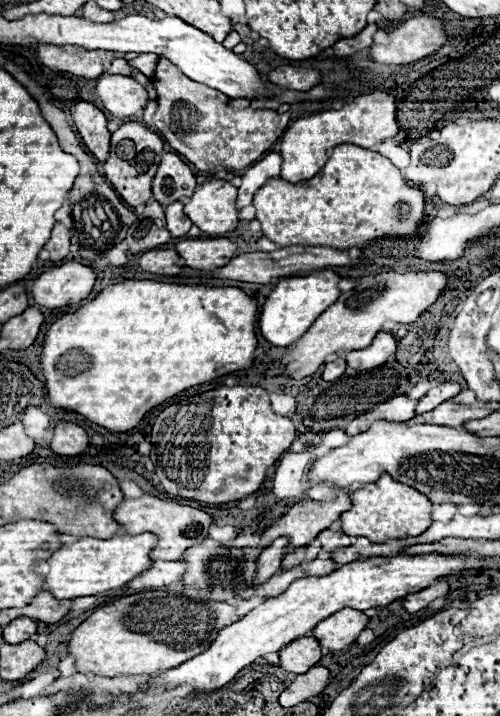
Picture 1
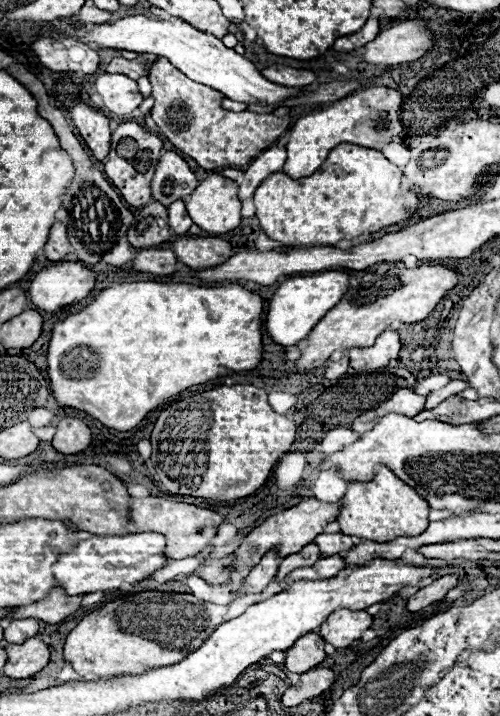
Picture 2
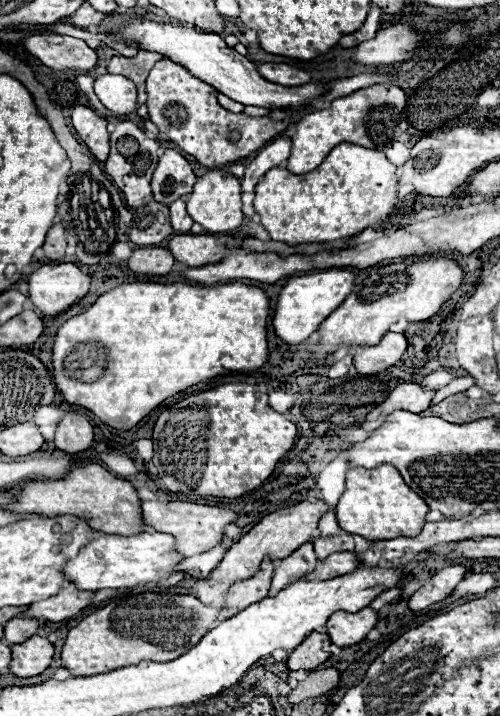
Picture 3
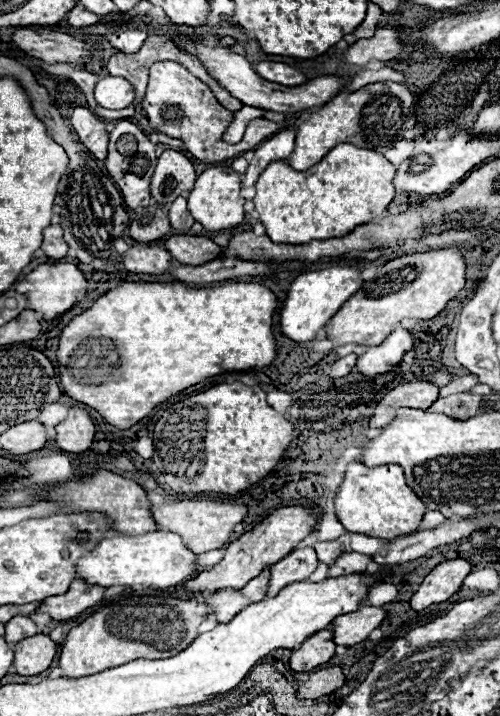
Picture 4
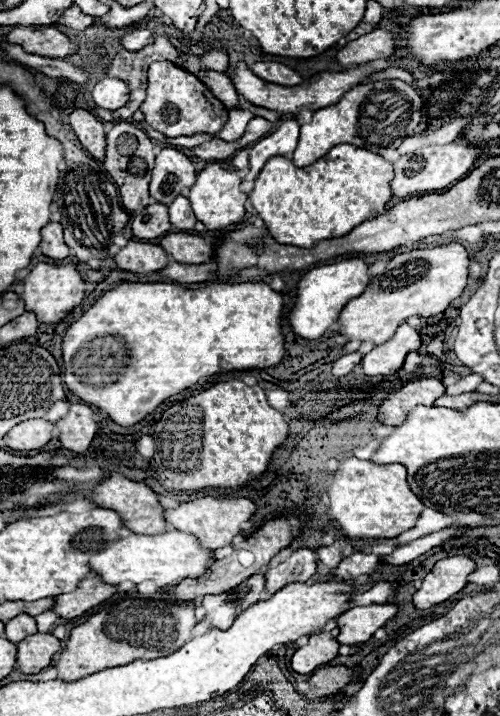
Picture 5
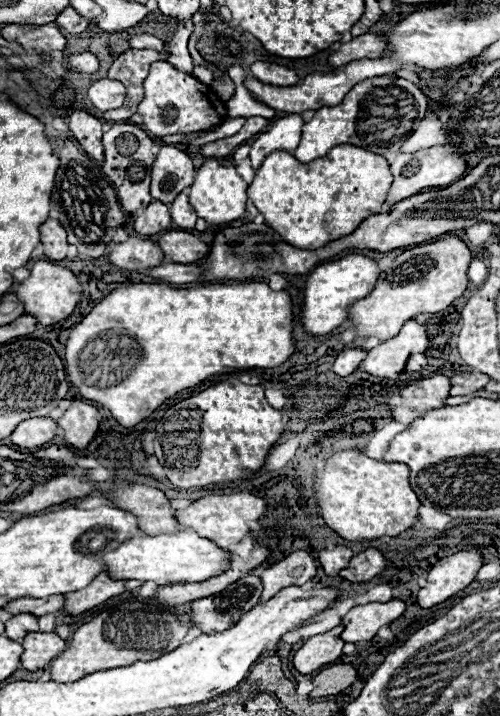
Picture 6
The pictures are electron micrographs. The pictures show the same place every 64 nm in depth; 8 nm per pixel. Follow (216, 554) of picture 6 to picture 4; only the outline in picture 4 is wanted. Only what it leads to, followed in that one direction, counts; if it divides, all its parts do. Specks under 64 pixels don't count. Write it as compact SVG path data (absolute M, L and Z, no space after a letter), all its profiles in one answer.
M148 532L140 536L116 536L104 538L88 556L78 560L78 574L88 584L98 584L104 588L110 586L154 586L168 588L178 586L184 580L198 574L196 554L186 548L182 536L174 532Z

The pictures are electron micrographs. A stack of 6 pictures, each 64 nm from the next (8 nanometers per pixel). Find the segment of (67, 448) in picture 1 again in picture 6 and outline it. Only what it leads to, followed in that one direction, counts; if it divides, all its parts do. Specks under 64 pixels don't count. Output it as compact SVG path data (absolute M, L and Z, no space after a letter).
M74 400L62 418L56 420L70 444L70 426L74 428L74 448L86 448L98 430L98 410L90 404Z

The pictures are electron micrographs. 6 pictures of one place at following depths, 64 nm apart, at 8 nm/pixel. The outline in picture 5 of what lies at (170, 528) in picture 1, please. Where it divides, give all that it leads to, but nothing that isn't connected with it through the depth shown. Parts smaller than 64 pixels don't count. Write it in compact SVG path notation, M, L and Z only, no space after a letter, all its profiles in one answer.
M206 496L200 500L190 500L178 508L166 510L166 520L172 524L172 528L190 532L202 542L202 546L216 550L216 548L232 544L234 536L242 532L242 522L250 520L254 512L256 512L256 504L250 498L210 498Z

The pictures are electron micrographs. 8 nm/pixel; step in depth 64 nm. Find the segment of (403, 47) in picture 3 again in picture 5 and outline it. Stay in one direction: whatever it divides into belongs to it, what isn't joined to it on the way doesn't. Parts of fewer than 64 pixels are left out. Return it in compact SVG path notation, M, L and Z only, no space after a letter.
M372 30L366 36L360 36L352 42L348 42L344 48L338 50L336 62L340 66L352 66L352 64L364 64L378 58L388 58L394 54L394 40L390 32L386 30Z

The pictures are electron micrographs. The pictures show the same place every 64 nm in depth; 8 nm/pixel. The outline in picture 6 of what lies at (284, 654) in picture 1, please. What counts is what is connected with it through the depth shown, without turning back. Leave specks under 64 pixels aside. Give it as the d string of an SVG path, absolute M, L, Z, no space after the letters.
M336 626L330 632L312 636L304 642L304 646L294 654L294 666L300 674L312 674L326 664L336 662L342 656L344 640L340 640L344 626Z

